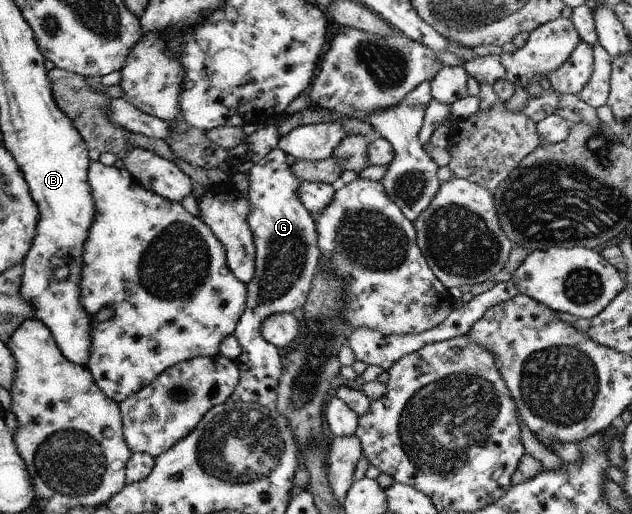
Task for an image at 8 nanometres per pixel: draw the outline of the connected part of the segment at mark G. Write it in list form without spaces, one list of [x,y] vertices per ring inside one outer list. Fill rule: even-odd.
[[[277,147],[248,170],[249,188],[246,192],[251,212],[247,224],[256,246],[255,276],[246,284],[247,308],[234,332],[242,353],[235,360],[240,381],[230,399],[233,402],[251,402],[265,408],[273,408],[276,403],[277,386],[284,368],[280,350],[263,338],[261,324],[269,316],[291,314],[305,304],[321,258],[315,219],[297,194],[302,180],[293,174],[290,165],[289,156]]]

